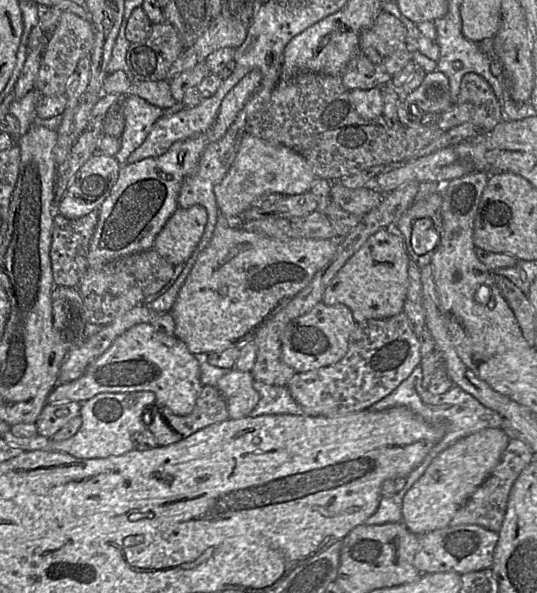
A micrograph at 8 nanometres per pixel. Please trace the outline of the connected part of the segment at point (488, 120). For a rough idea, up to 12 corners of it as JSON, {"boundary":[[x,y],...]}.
{"boundary":[[461,81],[457,102],[440,115],[444,132],[472,123],[487,132],[504,119],[490,84]]}

